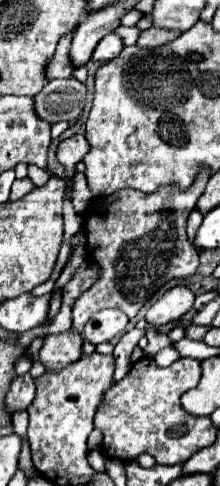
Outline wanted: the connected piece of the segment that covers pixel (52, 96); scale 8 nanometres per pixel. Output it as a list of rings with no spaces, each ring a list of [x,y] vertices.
[[[75,77],[53,79],[33,97],[37,117],[47,123],[75,121],[85,107],[87,89]]]

